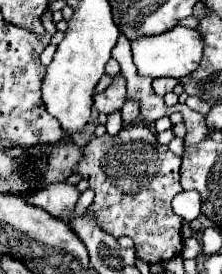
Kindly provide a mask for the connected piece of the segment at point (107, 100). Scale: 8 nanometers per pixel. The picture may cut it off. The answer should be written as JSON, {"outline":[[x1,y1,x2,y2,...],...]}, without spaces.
{"outline":[[117,73,113,77,113,83,103,93,97,93,93,99,95,99,95,109,99,113,109,115,111,111,119,111,121,105,125,103,125,77]]}

